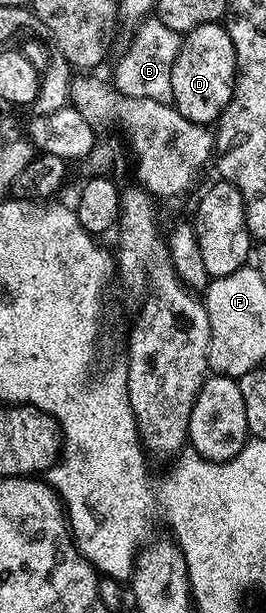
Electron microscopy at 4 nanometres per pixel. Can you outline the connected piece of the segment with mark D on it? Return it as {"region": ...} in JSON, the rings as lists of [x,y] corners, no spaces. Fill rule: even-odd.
{"region":[[[221,22],[185,32],[176,65],[172,65],[172,106],[190,123],[213,124],[232,97],[237,70],[232,37]]]}

